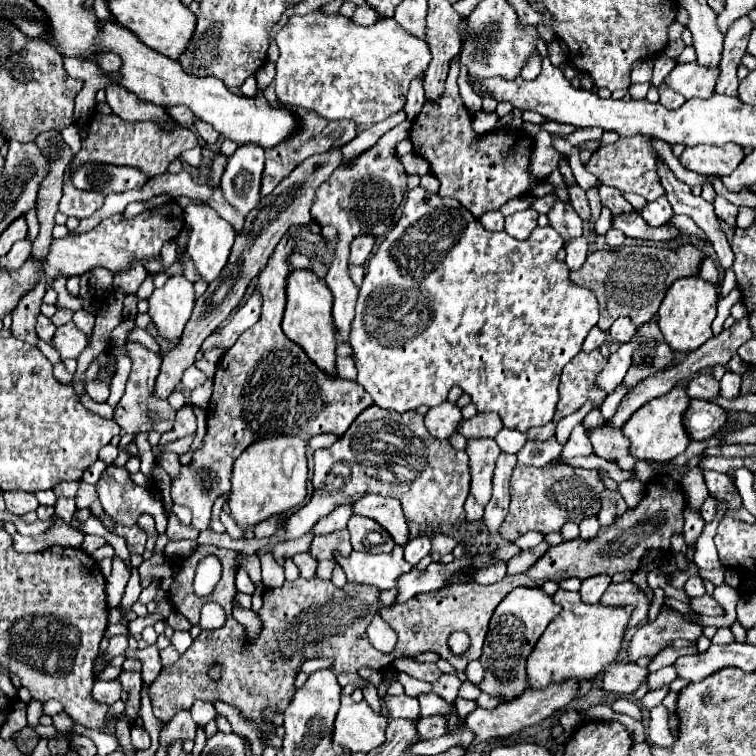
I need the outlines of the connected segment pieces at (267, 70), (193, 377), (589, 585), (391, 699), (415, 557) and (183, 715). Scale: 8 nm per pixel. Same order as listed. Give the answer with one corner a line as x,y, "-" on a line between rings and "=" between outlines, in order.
265,62
263,64
263,68
255,74
255,78
257,78
257,88
267,88
275,77
275,63
273,62
=
189,366
189,368
185,370
185,374
183,374
181,384
183,384
183,388
187,388
187,390
195,390
197,386
203,386
205,380
207,380
207,376
205,376
199,368
=
595,576
595,578
583,580
579,588
581,600
587,604
597,604
609,584
611,584
611,576
=
385,694
383,698
385,698
389,718
417,718
419,716
419,702
413,696
407,696
407,694
389,696
389,694
=
419,536
415,540
409,540
405,544
405,560
411,566
415,566
421,558
425,558
429,554
429,550
431,550
431,542
429,542
427,536
=
181,710
177,716
173,716
171,722
167,722
165,726
165,736
159,738
159,744
167,746
169,742
173,740
183,740
183,738
195,738
195,730
197,730
197,724
193,722
191,718
191,712
189,710

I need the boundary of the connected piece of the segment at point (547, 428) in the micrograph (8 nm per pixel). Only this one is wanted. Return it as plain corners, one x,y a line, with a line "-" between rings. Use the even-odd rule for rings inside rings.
549,422
541,428
531,428
531,432
527,432
527,438
529,440
547,440
555,434
555,422

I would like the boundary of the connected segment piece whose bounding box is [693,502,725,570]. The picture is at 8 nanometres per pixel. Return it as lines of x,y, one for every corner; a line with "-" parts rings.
717,502
717,516
713,522
705,524
701,536
699,536
699,542
697,542
697,550
695,550
693,562
705,570
715,570
715,568
723,568
719,556
717,556
717,548
713,544
713,536
715,536
715,530
717,530
717,524
721,522
721,516
725,514
725,508
723,508
723,502

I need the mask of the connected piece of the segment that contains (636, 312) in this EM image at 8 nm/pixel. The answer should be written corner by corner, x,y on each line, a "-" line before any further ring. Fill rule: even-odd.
637,244
621,246
621,248
605,248
605,250
591,252
583,268
571,272
571,280
595,292
601,308
601,318
597,326
607,332
613,320
619,316
629,316
637,326
655,318
667,288
677,278
697,274
697,266
701,264
703,258
705,254
691,244
681,244
677,248
637,246

